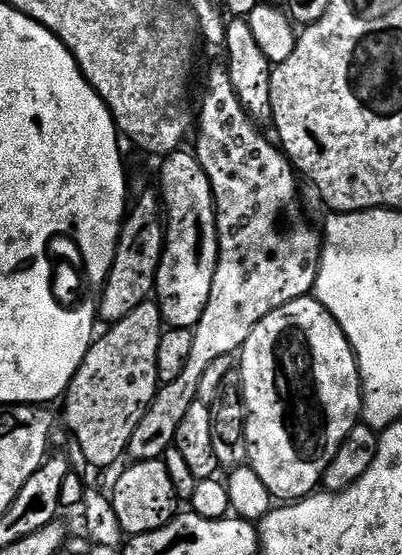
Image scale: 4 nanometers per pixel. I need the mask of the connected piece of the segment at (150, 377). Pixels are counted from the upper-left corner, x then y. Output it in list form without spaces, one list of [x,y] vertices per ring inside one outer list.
[[[147,302],[136,306],[128,318],[118,324],[110,324],[107,332],[91,344],[84,362],[76,370],[72,382],[66,387],[66,428],[78,439],[82,456],[94,468],[110,468],[118,459],[126,456],[126,447],[132,442],[136,426],[140,426],[142,413],[152,406],[160,387],[158,381],[157,351],[164,331],[162,311],[157,303]]]

